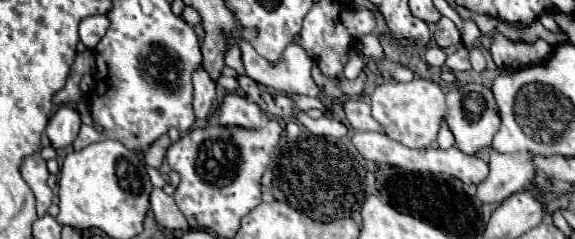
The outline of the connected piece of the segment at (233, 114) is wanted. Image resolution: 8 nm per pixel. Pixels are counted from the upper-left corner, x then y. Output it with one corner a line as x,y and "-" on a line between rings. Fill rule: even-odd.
228,95
222,103
220,125
236,125
244,129
260,129
264,123
262,111
248,97

